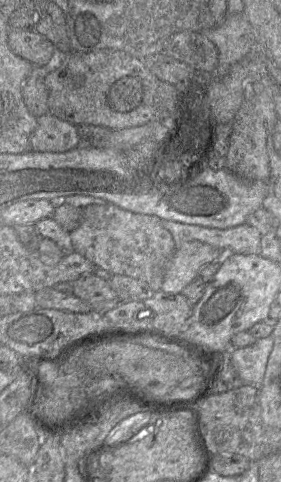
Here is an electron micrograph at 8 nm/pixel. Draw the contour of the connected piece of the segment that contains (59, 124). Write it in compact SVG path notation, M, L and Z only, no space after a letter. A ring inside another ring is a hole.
M50 112L37 119L37 127L30 138L32 150L65 152L80 145L81 138L77 125L62 120Z

